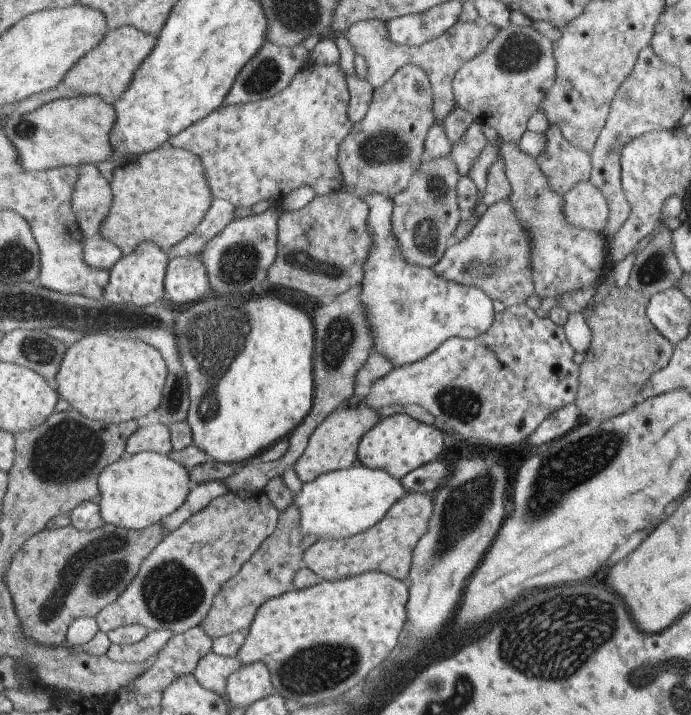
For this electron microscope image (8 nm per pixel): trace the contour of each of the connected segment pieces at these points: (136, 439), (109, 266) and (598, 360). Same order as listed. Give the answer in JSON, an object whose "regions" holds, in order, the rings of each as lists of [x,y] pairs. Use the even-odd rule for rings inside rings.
{"regions":[[[[149,424],[135,432],[127,444],[127,452],[131,456],[143,454],[143,452],[157,452],[163,456],[171,456],[175,452],[173,448],[173,438],[171,438],[171,428],[161,424]]],[[[93,236],[91,240],[85,242],[83,262],[89,268],[111,272],[119,264],[119,260],[123,260],[123,252],[119,250],[117,244],[105,240],[103,236]]],[[[629,288],[611,290],[611,298],[597,308],[593,314],[583,312],[593,338],[585,352],[585,362],[579,366],[579,390],[575,398],[579,414],[593,424],[613,418],[635,404],[647,376],[663,368],[673,356],[673,346],[647,320],[647,298],[639,292],[631,292]]]]}

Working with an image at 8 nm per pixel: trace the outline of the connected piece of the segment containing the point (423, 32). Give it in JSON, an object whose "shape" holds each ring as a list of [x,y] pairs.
{"shape":[[[447,2],[425,14],[391,20],[389,22],[391,42],[409,48],[423,46],[431,40],[437,40],[447,30],[451,30],[457,22],[461,22],[459,20],[461,14],[463,14],[463,2]]]}

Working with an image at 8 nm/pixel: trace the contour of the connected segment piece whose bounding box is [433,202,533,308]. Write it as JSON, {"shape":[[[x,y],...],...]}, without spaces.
{"shape":[[[507,202],[491,204],[465,236],[463,242],[453,242],[443,260],[433,268],[435,276],[461,286],[477,286],[491,300],[499,300],[505,308],[525,306],[533,296],[529,280],[529,246],[523,228],[515,218],[515,210]]]}

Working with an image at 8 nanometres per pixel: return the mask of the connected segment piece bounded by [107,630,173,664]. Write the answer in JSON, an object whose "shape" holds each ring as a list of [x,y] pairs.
{"shape":[[[157,630],[151,632],[147,636],[147,640],[137,642],[133,646],[113,646],[107,650],[109,660],[119,662],[119,664],[127,664],[127,662],[145,662],[145,660],[153,660],[169,642],[173,640],[169,630]]]}

